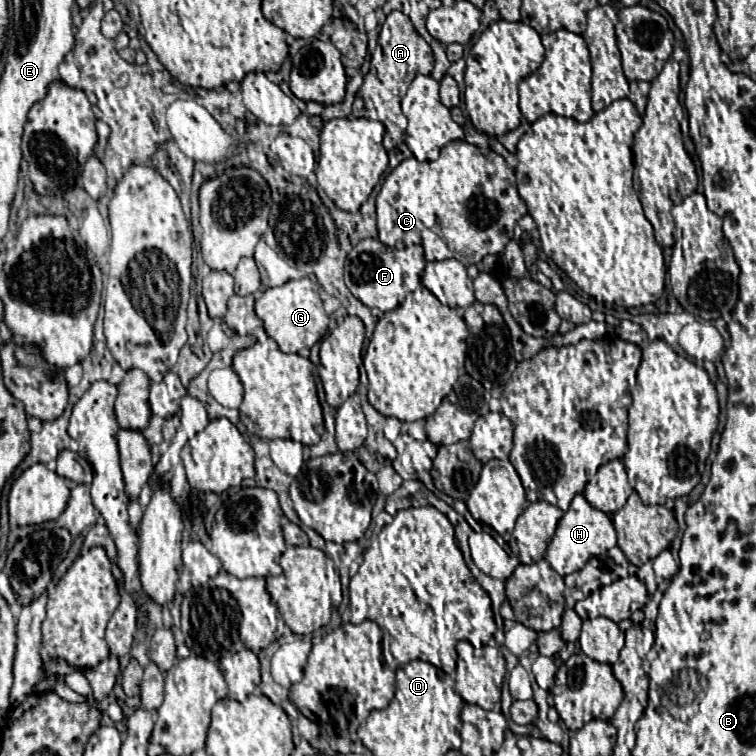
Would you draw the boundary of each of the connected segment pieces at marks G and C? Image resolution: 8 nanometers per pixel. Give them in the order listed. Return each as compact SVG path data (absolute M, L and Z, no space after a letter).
M298 278L264 290L264 294L256 300L256 316L264 322L266 334L276 340L282 352L300 352L302 348L312 348L328 332L330 320L322 308L320 284L312 278Z
M454 140L434 162L408 158L394 168L376 198L376 214L382 244L397 249L420 244L430 262L454 258L472 266L488 254L504 252L526 204L518 196L514 170L500 154Z

